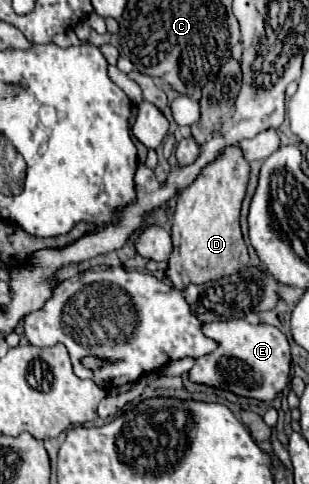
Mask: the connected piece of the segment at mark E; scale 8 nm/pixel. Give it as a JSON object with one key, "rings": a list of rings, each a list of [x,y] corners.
{"rings":[[[233,319],[205,325],[205,335],[219,341],[219,347],[213,353],[195,359],[195,365],[189,371],[191,381],[213,387],[227,387],[237,395],[255,397],[261,401],[271,401],[279,391],[287,387],[291,351],[287,337],[277,327],[263,323],[249,325],[243,319]]]}

